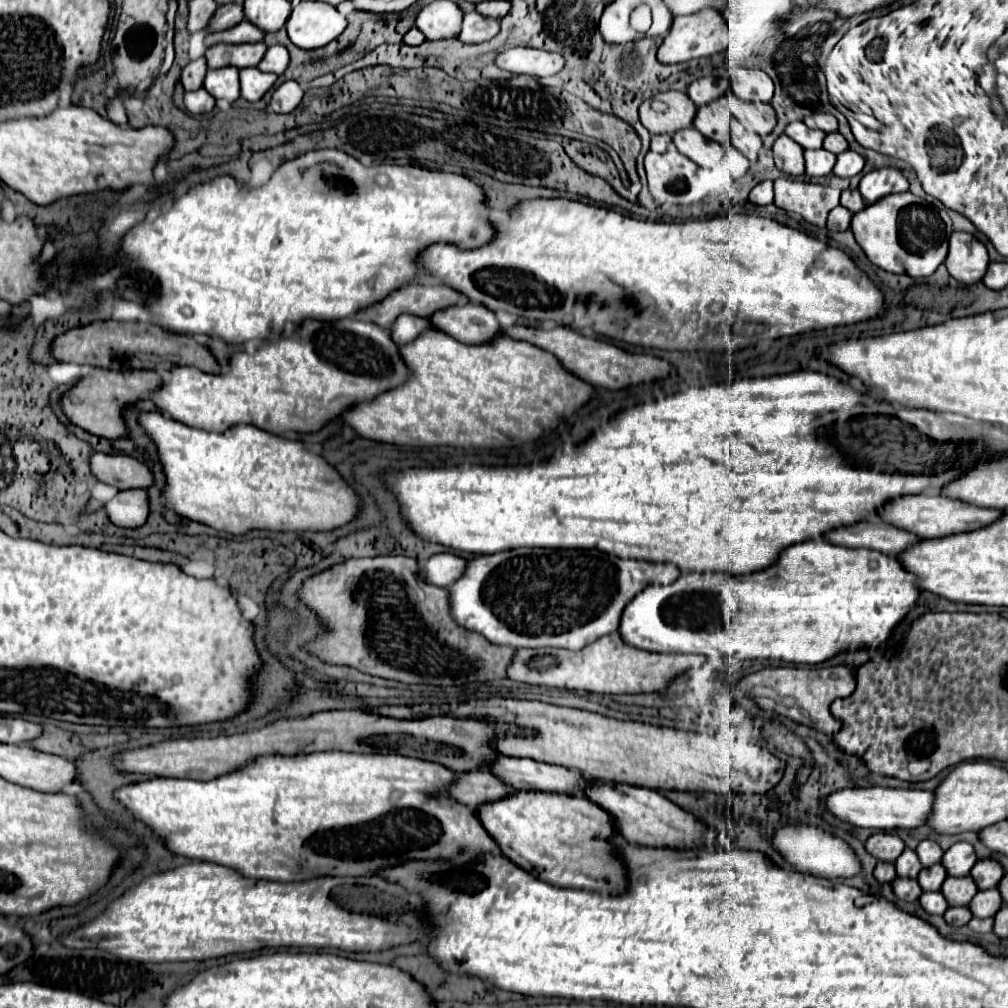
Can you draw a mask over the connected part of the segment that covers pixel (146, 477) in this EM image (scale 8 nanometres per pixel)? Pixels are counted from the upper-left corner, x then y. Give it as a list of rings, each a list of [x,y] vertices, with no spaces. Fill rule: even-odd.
[[[93,451],[89,457],[89,467],[101,483],[113,485],[117,489],[145,489],[153,483],[149,469],[129,455],[105,455]]]

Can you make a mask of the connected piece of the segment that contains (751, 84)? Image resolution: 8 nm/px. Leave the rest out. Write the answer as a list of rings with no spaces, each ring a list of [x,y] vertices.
[[[735,69],[731,73],[731,89],[743,101],[769,103],[773,97],[773,81],[761,69]]]

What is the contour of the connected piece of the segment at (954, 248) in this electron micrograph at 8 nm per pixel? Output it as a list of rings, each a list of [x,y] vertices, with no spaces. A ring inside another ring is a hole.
[[[955,231],[949,239],[949,255],[945,259],[947,271],[959,283],[971,285],[981,281],[989,267],[987,247],[971,233]]]

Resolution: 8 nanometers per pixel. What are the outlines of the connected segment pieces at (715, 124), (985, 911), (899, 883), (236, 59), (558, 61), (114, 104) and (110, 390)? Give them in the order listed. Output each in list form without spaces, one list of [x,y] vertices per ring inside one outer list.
[[[713,101],[711,105],[699,107],[693,125],[711,141],[725,143],[729,139],[727,111],[719,105],[719,101]]]
[[[987,889],[987,891],[979,891],[973,901],[969,903],[969,909],[973,913],[973,917],[979,917],[979,919],[985,919],[985,917],[993,917],[999,907],[1003,905],[1001,897],[999,897],[999,891],[997,889]]]
[[[897,877],[891,885],[893,885],[893,893],[897,895],[897,899],[907,901],[907,903],[917,901],[919,895],[923,893],[923,891],[919,889],[919,883],[917,883],[915,879],[901,879],[901,877]]]
[[[241,43],[241,45],[215,45],[207,49],[205,59],[209,69],[219,67],[257,67],[267,51],[265,43]]]
[[[513,47],[497,53],[495,65],[513,75],[525,73],[531,77],[549,77],[563,67],[563,57],[533,47]]]
[[[119,97],[115,99],[109,99],[107,103],[107,117],[115,123],[115,125],[127,125],[127,115],[125,115],[125,109],[123,109],[123,103]]]
[[[91,367],[77,383],[61,397],[61,411],[65,417],[99,437],[117,439],[125,435],[125,425],[121,421],[121,407],[127,403],[133,403],[139,399],[141,391],[151,391],[155,385],[159,385],[159,375],[149,369],[131,369],[131,371],[111,371],[111,369],[99,369]]]

